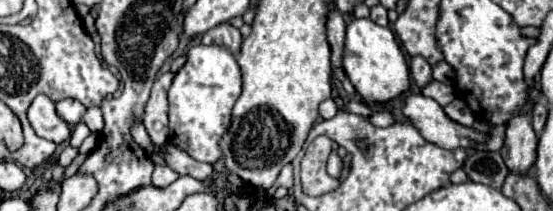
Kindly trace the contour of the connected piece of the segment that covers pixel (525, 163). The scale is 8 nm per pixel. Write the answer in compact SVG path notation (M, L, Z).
M531 109L507 123L507 139L503 143L501 155L505 165L515 175L525 175L537 159L537 137L531 127Z

